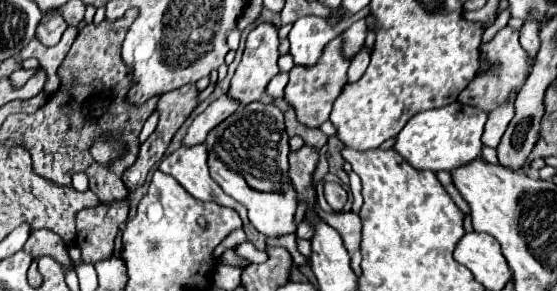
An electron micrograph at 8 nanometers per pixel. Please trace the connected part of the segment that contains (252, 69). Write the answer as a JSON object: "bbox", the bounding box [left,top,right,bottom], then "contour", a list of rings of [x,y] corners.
{"bbox":[228,23,280,105],"contour":[[[260,23],[246,37],[244,55],[242,55],[242,61],[240,61],[232,81],[230,81],[230,91],[228,93],[232,97],[236,97],[242,105],[248,105],[252,101],[272,103],[272,97],[266,95],[266,85],[276,73],[280,73],[276,61],[278,61],[278,33],[276,33],[276,27],[272,23]]]}

